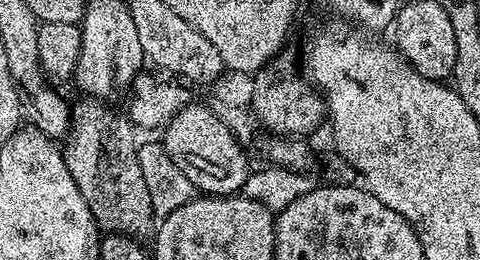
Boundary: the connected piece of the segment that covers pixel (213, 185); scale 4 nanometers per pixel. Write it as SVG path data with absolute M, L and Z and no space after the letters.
M184 105L179 114L167 122L162 144L176 167L194 185L195 190L209 196L233 196L248 177L248 161L243 146L221 116L202 105Z

